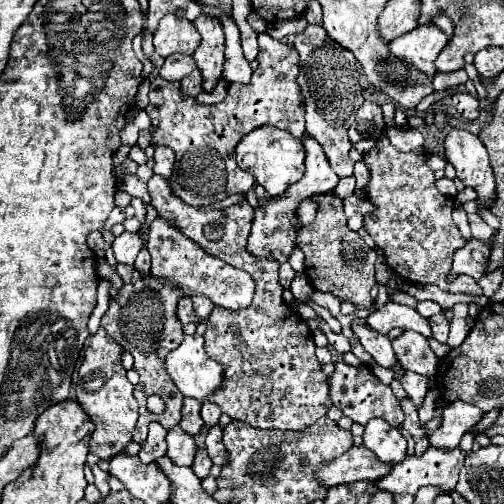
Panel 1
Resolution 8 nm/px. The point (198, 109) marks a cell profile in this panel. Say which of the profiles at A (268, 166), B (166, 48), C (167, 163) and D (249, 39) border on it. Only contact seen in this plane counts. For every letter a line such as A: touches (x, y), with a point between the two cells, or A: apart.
A: touches (250, 132)
B: apart
C: touches (174, 157)
D: touches (257, 46)

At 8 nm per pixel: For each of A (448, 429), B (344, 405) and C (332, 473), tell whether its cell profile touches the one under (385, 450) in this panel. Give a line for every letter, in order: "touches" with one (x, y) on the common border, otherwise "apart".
A: apart
B: touches (381, 418)
C: touches (376, 455)

